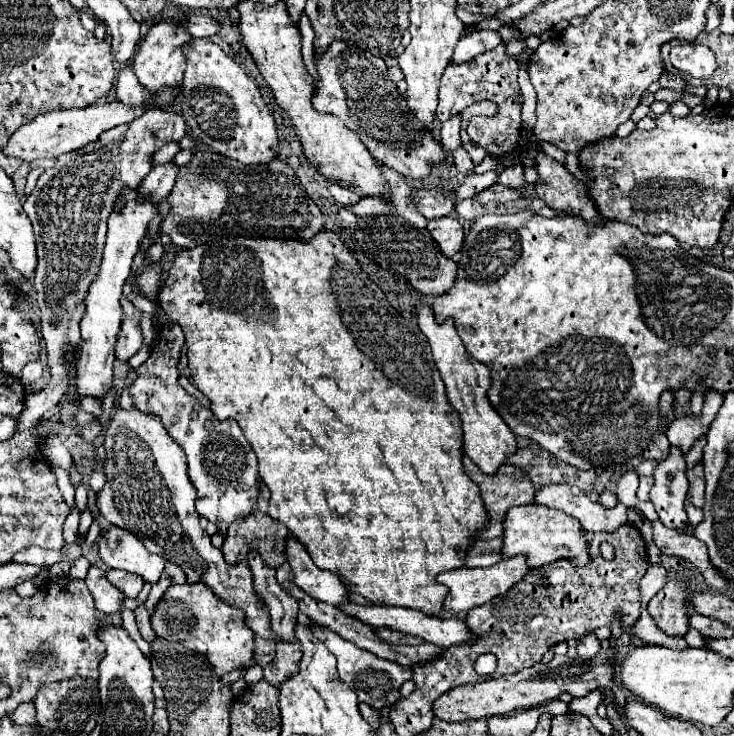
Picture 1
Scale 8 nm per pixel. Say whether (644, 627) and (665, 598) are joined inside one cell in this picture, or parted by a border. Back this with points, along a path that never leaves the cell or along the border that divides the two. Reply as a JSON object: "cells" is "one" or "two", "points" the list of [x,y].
{"cells":"two","points":[[647,606],[651,618],[653,618],[661,632],[664,632],[667,636],[683,637]]}

